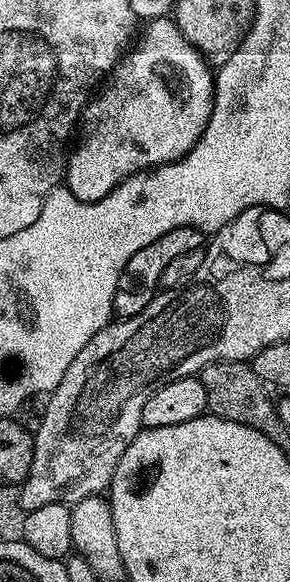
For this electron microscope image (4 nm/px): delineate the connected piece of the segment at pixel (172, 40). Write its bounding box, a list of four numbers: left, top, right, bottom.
[65,16,215,201]

